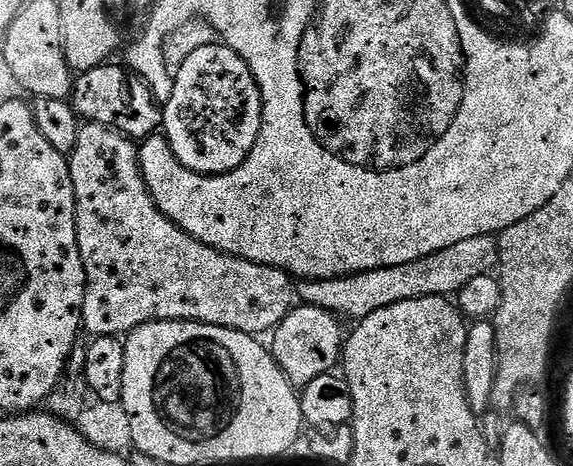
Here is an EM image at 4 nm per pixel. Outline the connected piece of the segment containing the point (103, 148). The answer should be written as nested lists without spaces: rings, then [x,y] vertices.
[[[85,122],[77,131],[77,139],[75,140],[75,148],[73,153],[68,155],[67,158],[69,164],[69,171],[71,172],[71,184],[73,185],[73,191],[75,192],[75,200],[77,201],[77,243],[79,244],[79,252],[81,253],[81,259],[83,260],[83,268],[85,269],[85,299],[81,305],[81,321],[86,331],[90,330],[90,335],[99,338],[116,338],[118,336],[128,336],[128,334],[135,328],[139,328],[143,324],[148,322],[202,322],[208,326],[226,326],[232,330],[238,330],[244,334],[252,334],[254,336],[261,336],[261,333],[272,332],[277,329],[277,325],[283,321],[283,319],[289,314],[290,310],[295,305],[295,282],[290,275],[286,274],[283,270],[276,270],[270,266],[264,266],[263,264],[255,264],[251,260],[243,260],[242,258],[236,258],[233,254],[222,254],[220,250],[211,248],[207,244],[203,244],[199,240],[195,240],[187,232],[183,232],[177,227],[177,223],[172,222],[169,217],[158,208],[155,204],[155,200],[149,195],[149,189],[145,183],[145,177],[141,174],[141,159],[139,157],[138,147],[135,145],[134,139],[126,138],[125,135],[119,133],[117,130],[113,130],[110,126],[104,126],[103,124],[95,124],[94,122]]]

